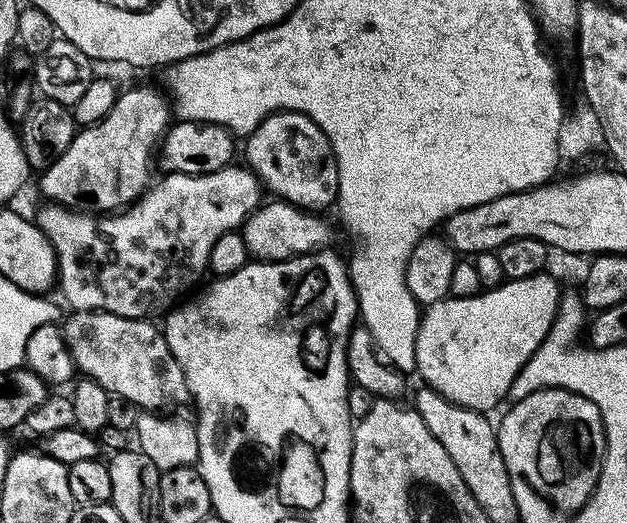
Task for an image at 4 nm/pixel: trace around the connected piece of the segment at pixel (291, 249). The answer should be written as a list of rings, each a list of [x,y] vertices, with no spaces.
[[[270,200],[267,206],[266,203],[259,205],[258,209],[242,223],[240,233],[250,258],[260,262],[288,262],[299,258],[302,254],[313,254],[327,245],[326,222],[322,216],[281,200]]]

